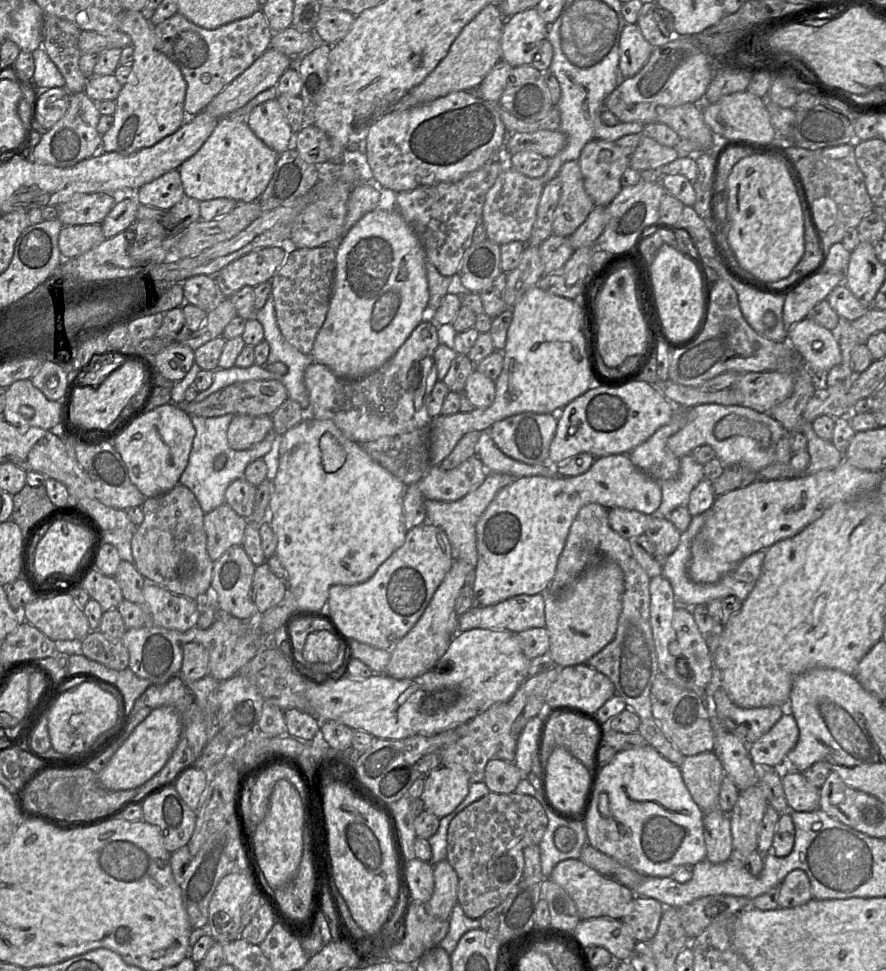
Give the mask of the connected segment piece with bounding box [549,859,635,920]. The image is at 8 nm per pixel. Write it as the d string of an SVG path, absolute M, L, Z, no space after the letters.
M567 859L559 862L549 877L562 887L575 903L581 920L608 916L622 919L632 909L632 900L635 895L628 887L601 875L580 859Z

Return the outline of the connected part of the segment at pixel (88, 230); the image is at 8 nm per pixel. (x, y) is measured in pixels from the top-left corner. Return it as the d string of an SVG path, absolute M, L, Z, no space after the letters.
M100 223L64 226L58 237L63 258L70 259L101 244L105 239Z

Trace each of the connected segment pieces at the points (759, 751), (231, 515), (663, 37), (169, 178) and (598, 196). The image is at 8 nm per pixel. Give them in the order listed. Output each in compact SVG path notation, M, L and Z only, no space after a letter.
M784 713L765 735L748 746L749 755L759 770L773 768L786 759L798 740L799 728L794 716Z
M224 503L204 515L204 529L207 535L207 551L212 561L217 561L229 548L242 545L248 520L239 516Z
M658 2L644 3L639 11L637 22L644 38L655 48L676 38L671 13Z
M178 169L144 184L134 195L140 204L169 210L185 195Z
M595 139L584 145L578 162L586 192L595 205L607 207L622 189L620 179L630 166L630 155L615 142Z

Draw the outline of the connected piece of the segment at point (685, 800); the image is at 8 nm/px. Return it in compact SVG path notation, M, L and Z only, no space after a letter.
M649 745L640 748L623 750L617 752L610 763L608 763L604 767L601 767L590 810L585 822L587 843L600 852L612 857L620 864L637 871L641 875L654 877L671 877L679 866L695 865L706 859L703 817L704 812L694 802L688 788L683 781L681 769L679 766L665 759L661 754L659 754L654 748Z

